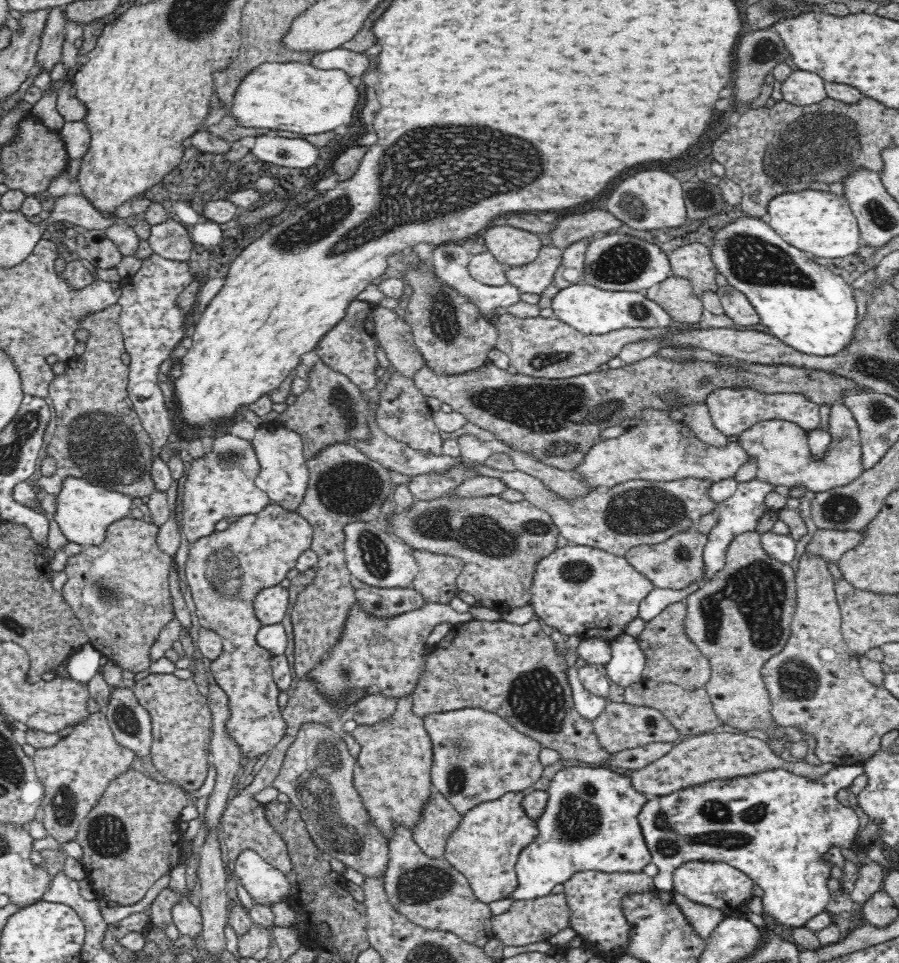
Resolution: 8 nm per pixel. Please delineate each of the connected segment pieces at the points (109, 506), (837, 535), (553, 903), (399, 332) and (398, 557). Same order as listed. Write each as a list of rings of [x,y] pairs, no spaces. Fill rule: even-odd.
[[[66,476],[62,482],[60,492],[56,492],[56,511],[51,516],[60,527],[62,535],[68,542],[75,542],[83,546],[98,546],[105,540],[108,528],[118,520],[126,518],[133,507],[133,498],[130,495],[119,493],[116,488],[104,488],[88,484],[80,478]]]
[[[869,526],[855,530],[818,529],[807,546],[808,555],[821,556],[827,562],[837,562],[845,552],[860,544],[869,535]]]
[[[562,893],[534,900],[514,901],[507,912],[500,916],[492,916],[490,927],[494,938],[502,941],[504,947],[521,947],[548,941],[554,934],[569,927],[568,920],[570,920],[569,907],[566,903],[566,896]]]
[[[377,304],[372,310],[372,320],[376,336],[384,348],[387,359],[396,370],[411,378],[422,368],[423,356],[413,339],[410,325],[392,309]]]
[[[356,520],[345,525],[344,554],[347,569],[358,580],[380,588],[411,587],[419,572],[413,551],[408,545],[391,535],[379,521],[364,523]]]

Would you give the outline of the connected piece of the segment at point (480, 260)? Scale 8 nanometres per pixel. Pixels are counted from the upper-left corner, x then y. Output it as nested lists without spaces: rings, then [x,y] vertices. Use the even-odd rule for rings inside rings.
[[[490,251],[472,255],[468,270],[472,278],[488,286],[501,287],[508,283],[507,266],[498,262]]]

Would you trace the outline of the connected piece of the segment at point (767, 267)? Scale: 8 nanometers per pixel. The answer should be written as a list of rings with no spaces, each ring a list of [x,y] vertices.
[[[748,214],[732,219],[716,230],[709,250],[716,272],[726,278],[728,285],[748,297],[769,333],[788,346],[808,355],[830,356],[843,351],[851,343],[857,321],[856,302],[850,284],[830,272],[826,266],[810,260],[798,248],[786,244],[768,223]]]

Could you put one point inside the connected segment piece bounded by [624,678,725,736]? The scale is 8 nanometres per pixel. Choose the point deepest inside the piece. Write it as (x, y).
(691, 712)

